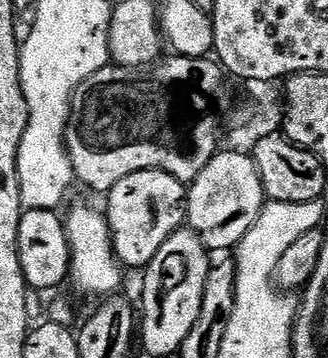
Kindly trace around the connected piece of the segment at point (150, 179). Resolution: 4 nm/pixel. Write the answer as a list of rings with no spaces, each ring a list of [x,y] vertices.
[[[158,168],[142,170],[122,178],[106,194],[106,219],[112,231],[112,251],[125,269],[143,270],[162,250],[162,242],[182,227],[186,220],[186,184]]]

